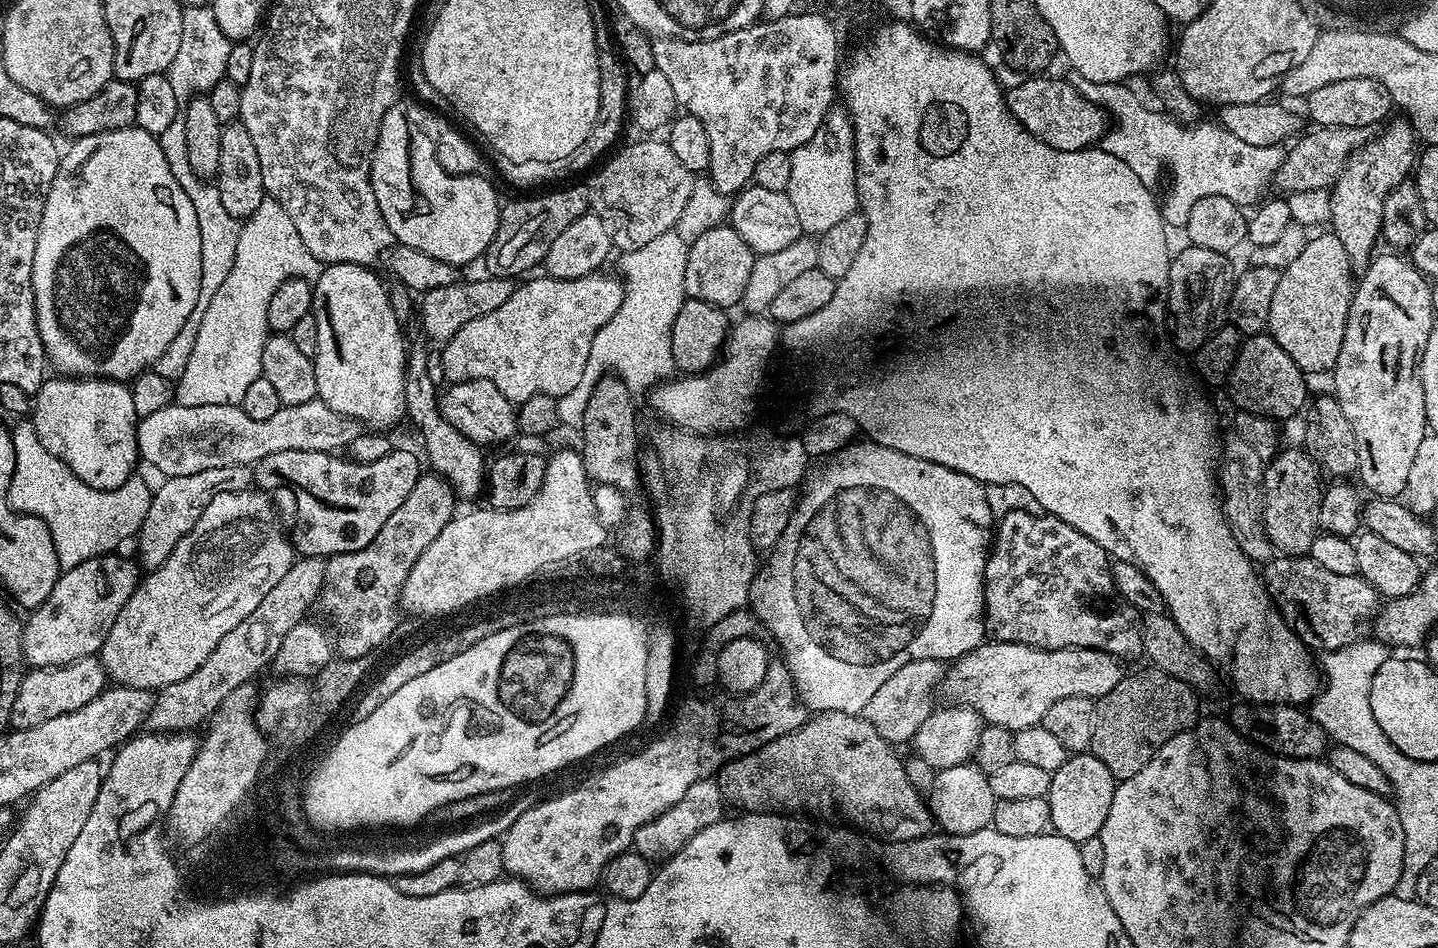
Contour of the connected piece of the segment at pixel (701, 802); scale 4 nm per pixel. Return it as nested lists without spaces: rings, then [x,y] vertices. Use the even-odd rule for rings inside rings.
[[[715,779],[699,780],[686,790],[683,798],[674,802],[658,818],[646,822],[646,826],[638,826],[632,839],[632,848],[642,854],[649,862],[668,862],[679,854],[683,848],[688,847],[691,840],[695,840],[698,833],[703,832],[706,826],[718,822],[724,815],[726,801],[720,795],[720,785]]]

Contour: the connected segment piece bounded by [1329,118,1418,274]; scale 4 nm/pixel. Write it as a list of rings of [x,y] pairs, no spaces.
[[[1406,118],[1389,119],[1383,125],[1382,131],[1368,144],[1357,149],[1344,164],[1340,176],[1330,188],[1329,215],[1331,231],[1342,238],[1342,246],[1346,246],[1346,252],[1350,254],[1350,262],[1357,273],[1364,273],[1368,268],[1369,260],[1373,259],[1377,251],[1376,240],[1381,239],[1380,227],[1382,226],[1382,206],[1394,186],[1405,183],[1413,175],[1418,159],[1418,137],[1412,128],[1412,124]]]

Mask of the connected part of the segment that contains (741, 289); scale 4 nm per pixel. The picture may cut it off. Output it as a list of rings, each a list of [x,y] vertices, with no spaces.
[[[721,226],[706,230],[696,240],[691,241],[688,246],[688,257],[686,258],[686,282],[684,283],[685,297],[710,302],[714,306],[725,310],[732,310],[735,304],[739,305],[746,294],[746,285],[750,279],[750,270],[754,270],[754,262],[757,255],[752,248],[742,240],[741,234],[738,234],[731,226]]]

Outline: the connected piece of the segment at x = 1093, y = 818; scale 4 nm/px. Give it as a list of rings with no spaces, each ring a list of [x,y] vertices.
[[[1091,751],[1069,755],[1067,762],[1052,773],[1047,795],[1055,835],[1079,845],[1088,838],[1099,836],[1106,814],[1110,814],[1110,802],[1114,802],[1117,783],[1116,776],[1106,770],[1106,762],[1092,755]]]

